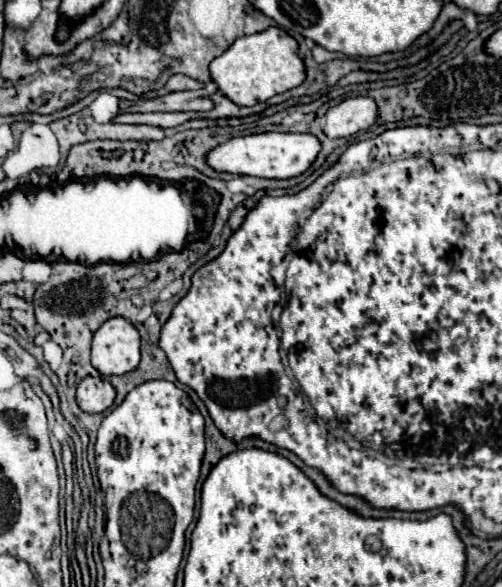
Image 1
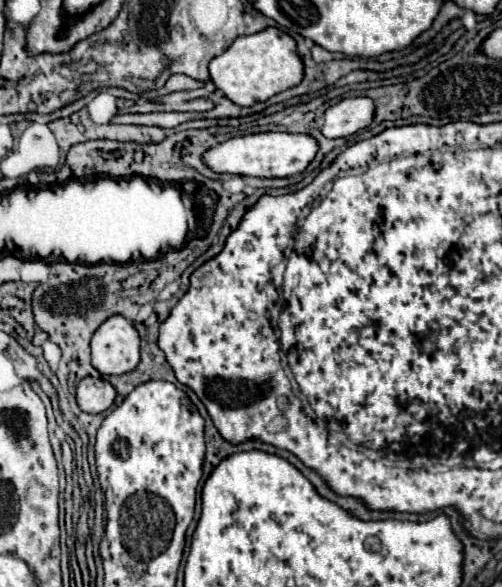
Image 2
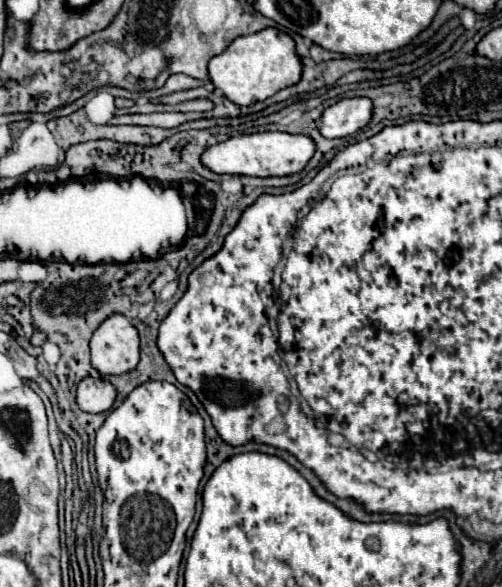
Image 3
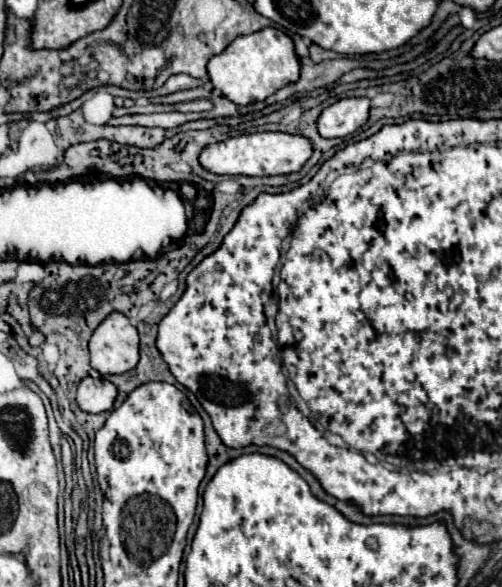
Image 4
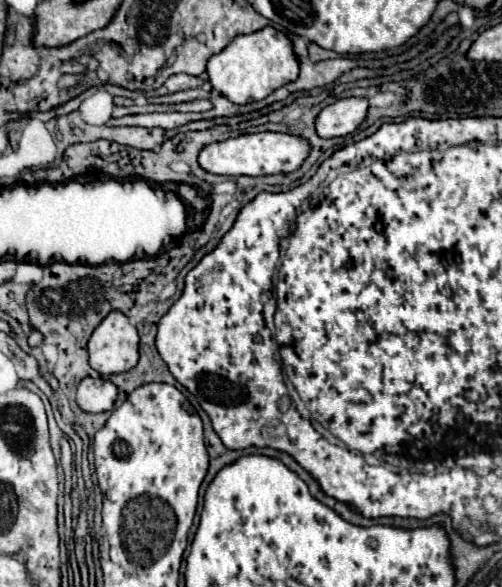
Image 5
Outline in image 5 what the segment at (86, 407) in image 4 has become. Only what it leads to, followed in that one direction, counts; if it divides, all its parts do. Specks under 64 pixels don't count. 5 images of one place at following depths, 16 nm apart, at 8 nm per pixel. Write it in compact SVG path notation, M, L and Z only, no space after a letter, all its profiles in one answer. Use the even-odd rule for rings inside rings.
M84 378L78 384L76 402L84 412L106 412L112 410L114 400L118 396L118 388L108 378Z

